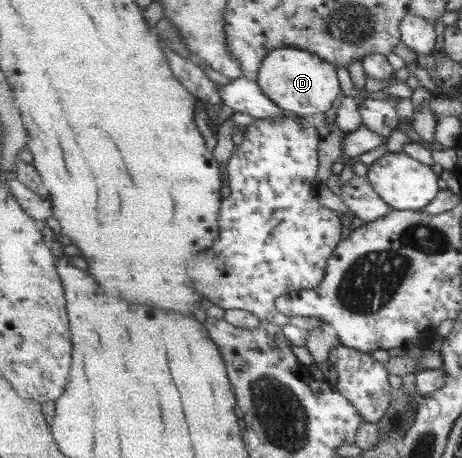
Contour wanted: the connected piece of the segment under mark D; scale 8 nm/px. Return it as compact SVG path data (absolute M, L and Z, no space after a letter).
M284 47L268 53L263 60L257 81L264 94L282 110L286 110L292 116L317 120L324 117L334 106L334 102L339 100L341 91L336 67L311 51L300 50L299 47Z

